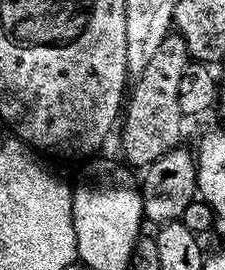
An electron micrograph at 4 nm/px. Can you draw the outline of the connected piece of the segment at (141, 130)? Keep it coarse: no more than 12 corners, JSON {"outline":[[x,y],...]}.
{"outline":[[169,34],[133,81],[120,120],[127,165],[183,143],[180,82],[191,62]]}

